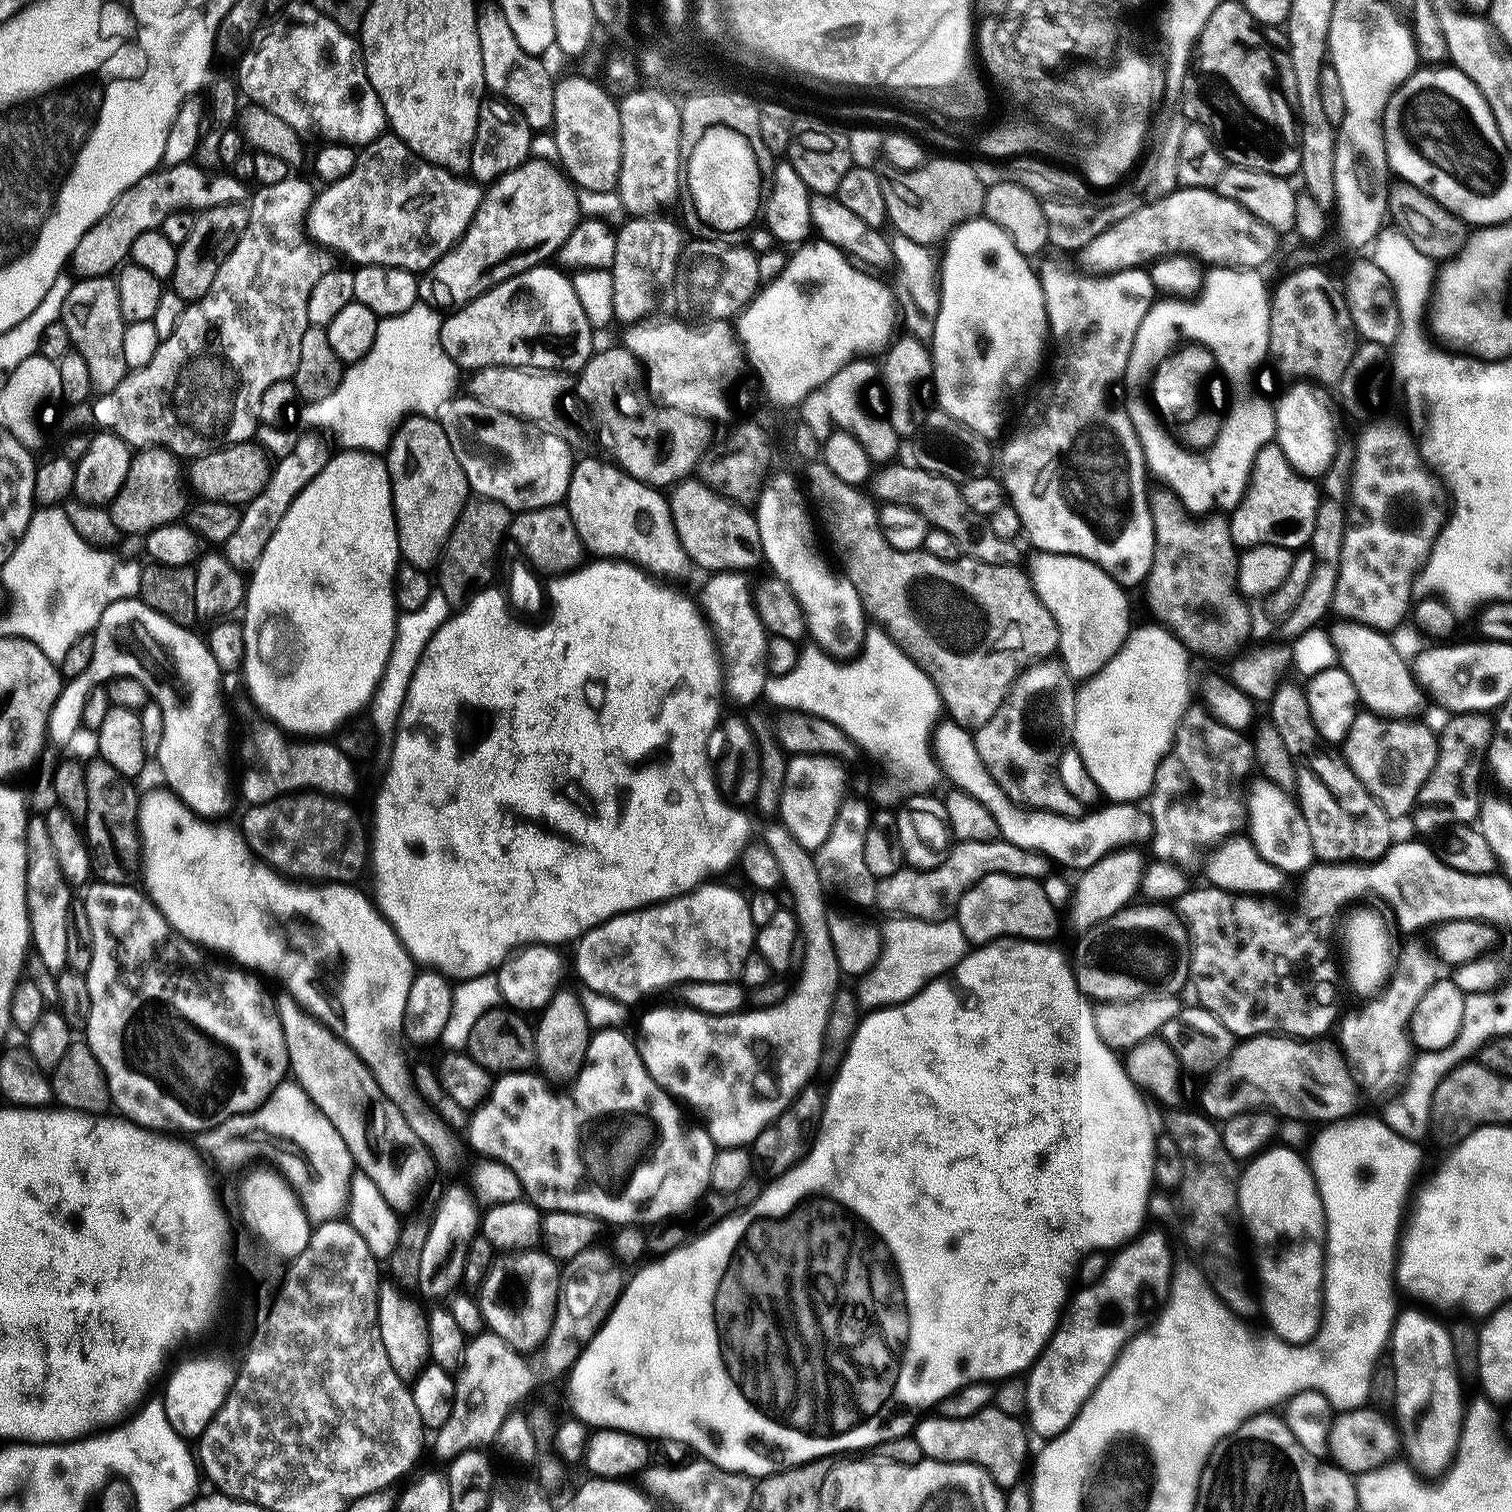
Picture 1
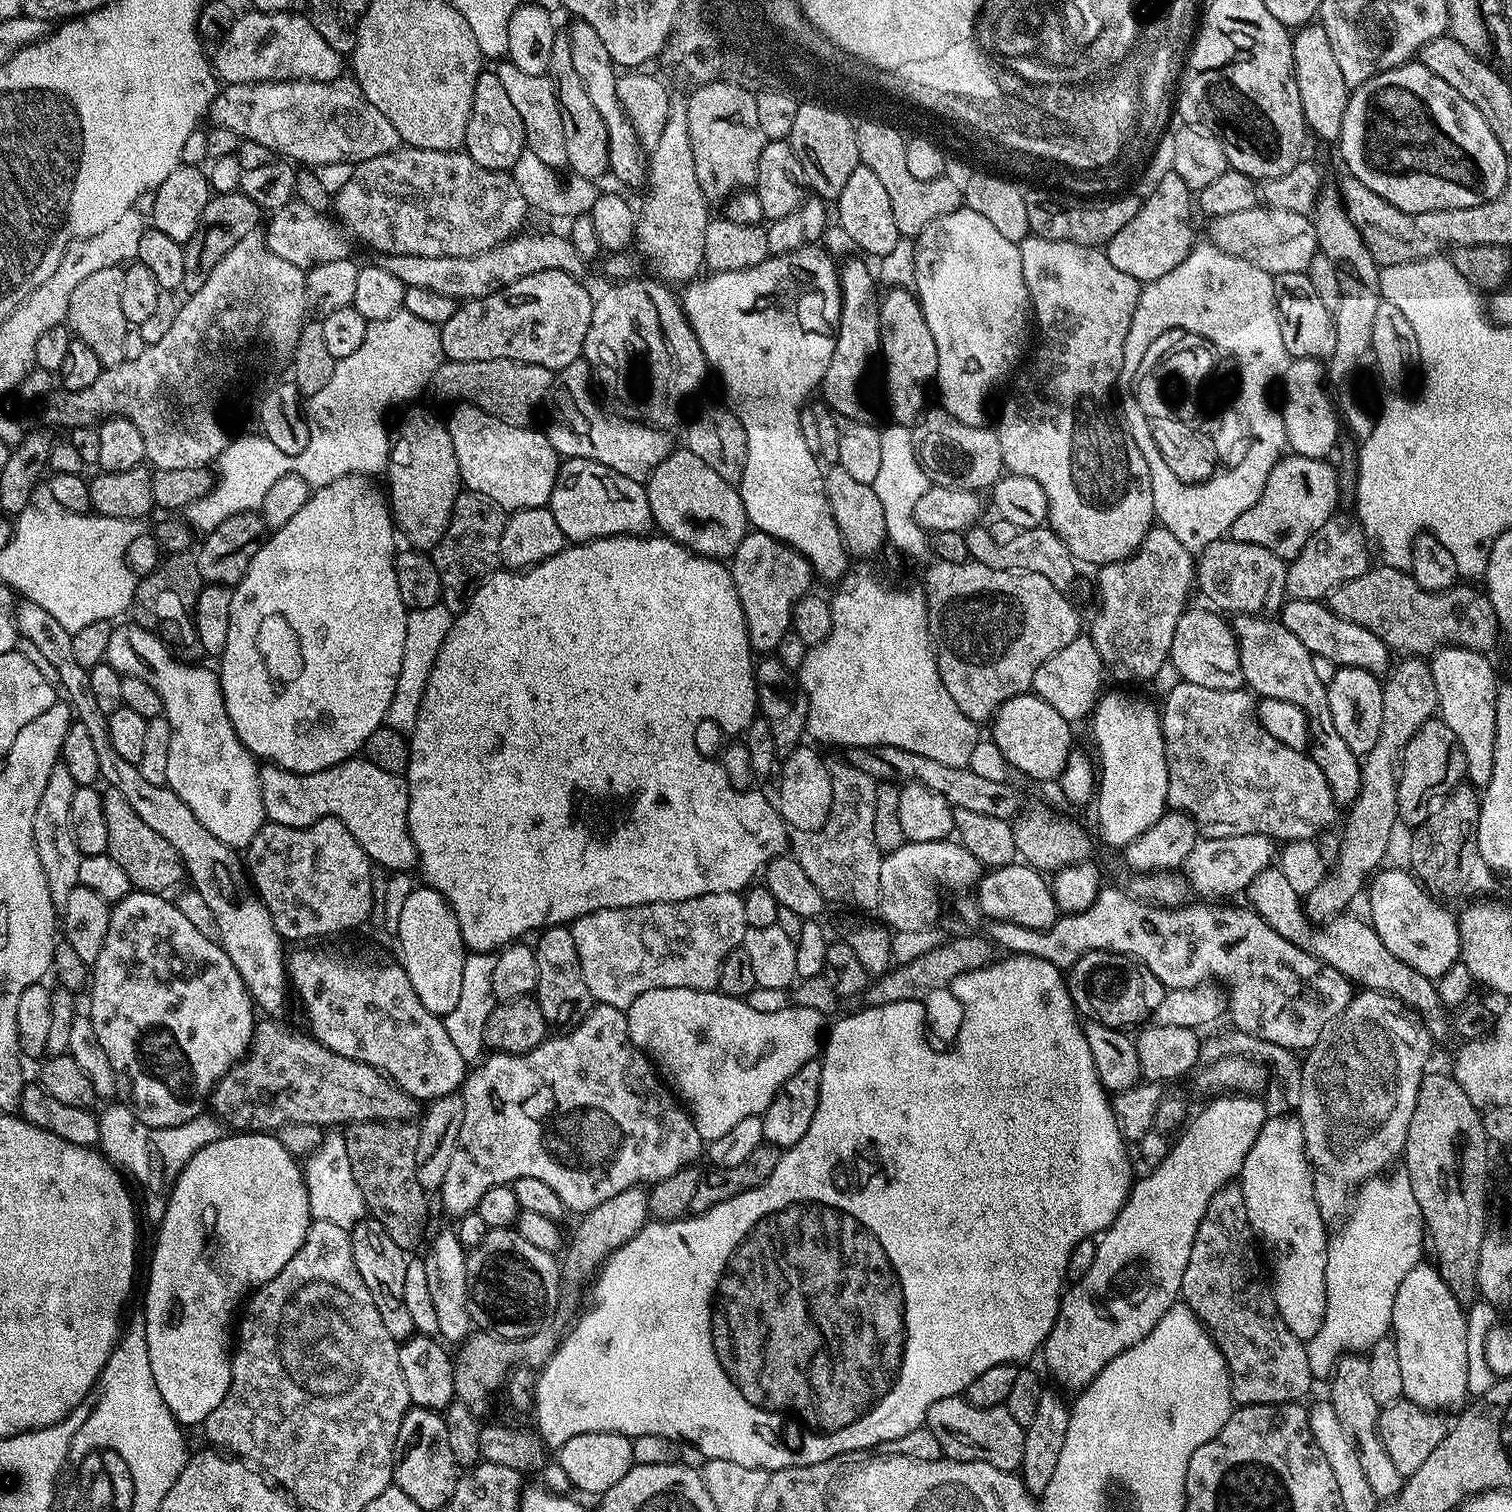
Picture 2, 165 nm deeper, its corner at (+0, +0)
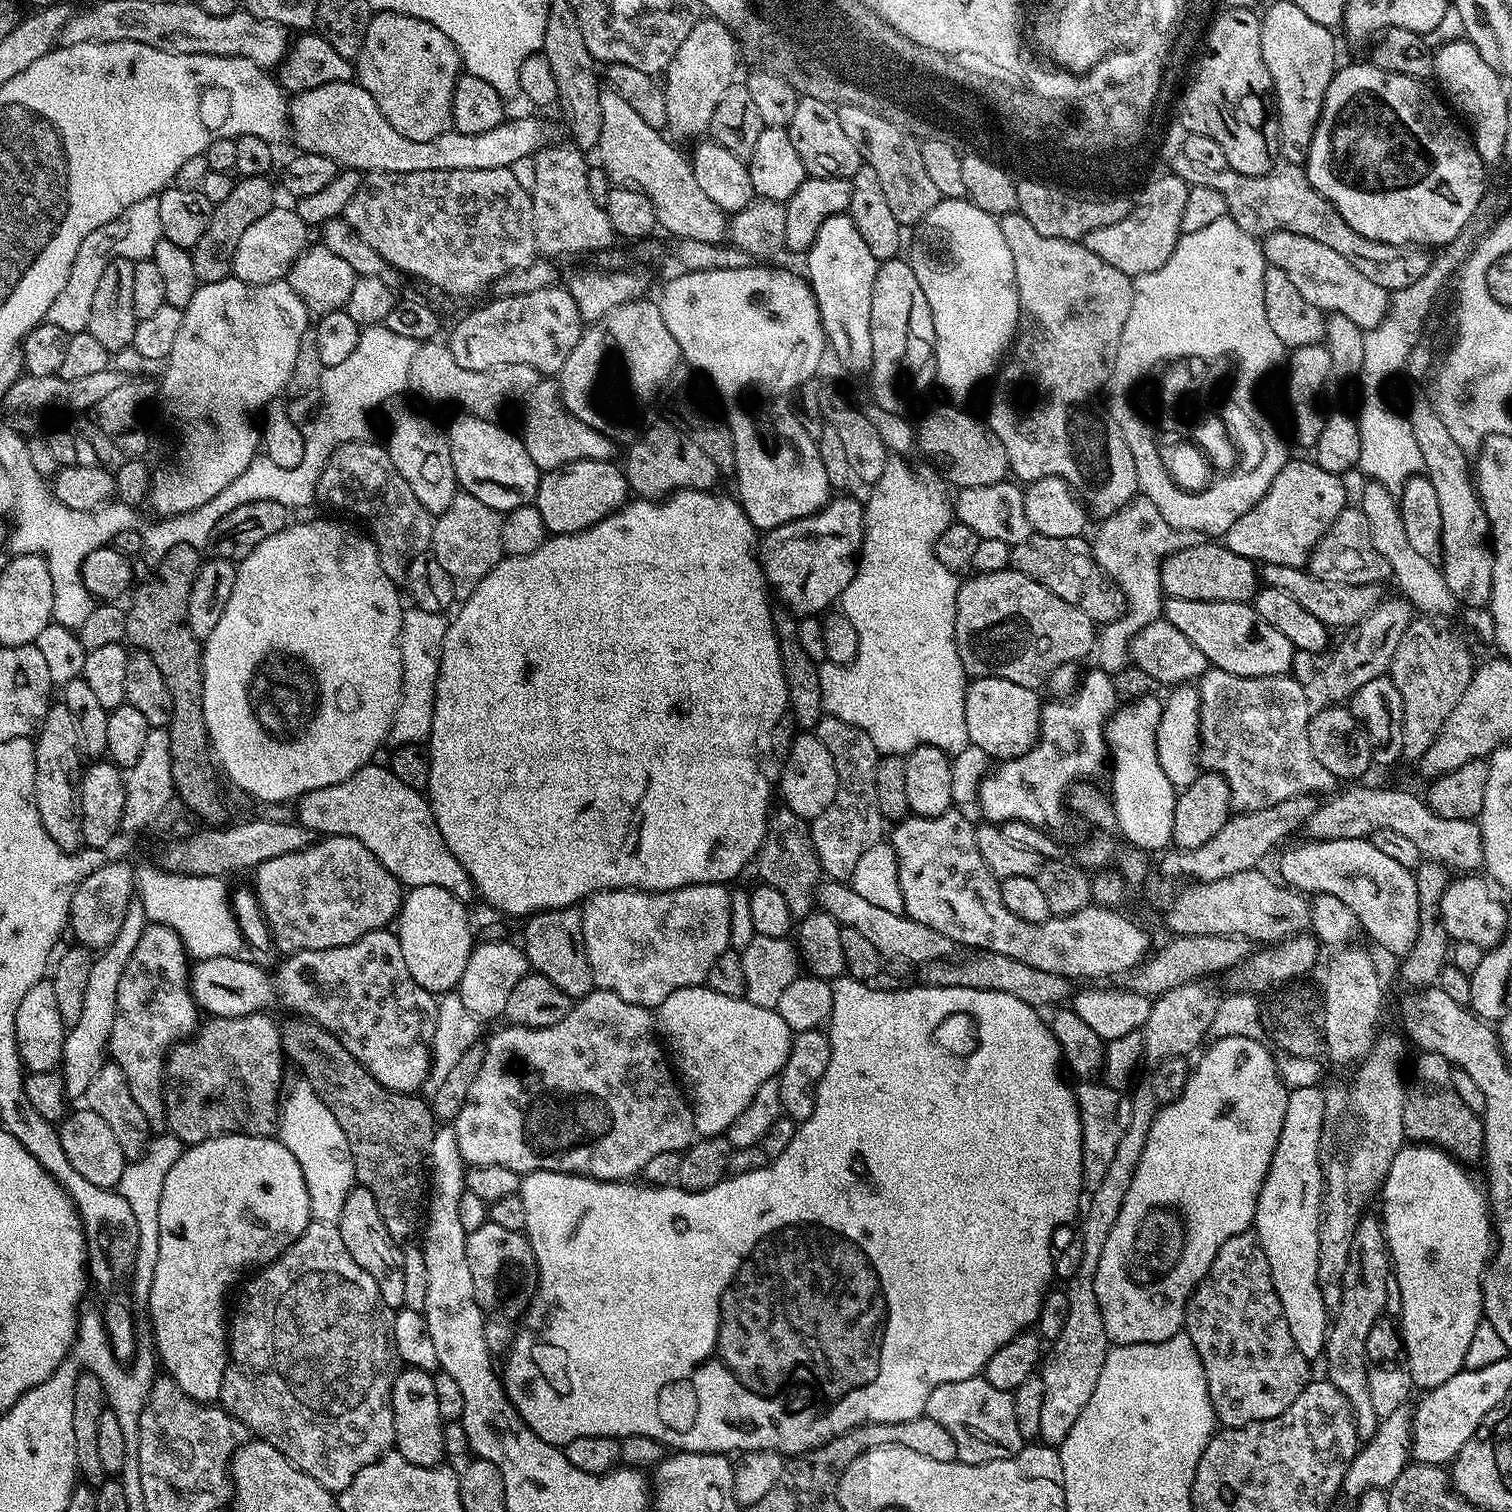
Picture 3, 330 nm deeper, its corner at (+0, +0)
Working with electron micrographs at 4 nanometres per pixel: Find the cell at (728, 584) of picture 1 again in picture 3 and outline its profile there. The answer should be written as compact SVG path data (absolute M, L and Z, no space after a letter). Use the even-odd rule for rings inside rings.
M837 495L819 512L767 529L759 541L760 568L769 589L797 617L827 613L854 578L860 544L864 540L864 504L854 497Z

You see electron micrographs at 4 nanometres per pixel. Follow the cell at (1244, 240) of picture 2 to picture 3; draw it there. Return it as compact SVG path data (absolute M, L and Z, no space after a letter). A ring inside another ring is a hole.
M1270 232L1263 237L1262 247L1265 261L1271 267L1284 271L1289 276L1290 282L1294 282L1294 286L1298 286L1302 298L1306 298L1306 302L1312 303L1313 306L1318 306L1321 312L1346 314L1346 318L1350 318L1350 322L1355 322L1357 326L1365 330L1378 327L1384 320L1384 316L1387 315L1390 293L1386 289L1382 289L1381 286L1370 282L1346 258L1342 258L1342 255L1338 254L1338 250L1334 250L1330 246L1322 246L1322 242L1314 242L1314 238L1306 238L1302 234L1294 234L1293 232Z

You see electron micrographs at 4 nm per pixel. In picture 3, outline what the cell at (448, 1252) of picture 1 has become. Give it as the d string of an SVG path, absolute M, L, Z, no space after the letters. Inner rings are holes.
M593 990L587 996L579 997L573 1003L570 1014L566 1014L566 1018L562 1018L562 1022L554 1026L545 1028L504 1026L501 1032L494 1033L489 1040L486 1040L482 1070L478 1070L478 1078L474 1078L474 1086L470 1086L470 1094L466 1094L466 1102L454 1122L458 1150L462 1150L465 1165L473 1168L506 1166L506 1170L514 1170L521 1174L565 1172L571 1176L589 1176L595 1180L628 1182L643 1173L646 1162L650 1162L650 1158L667 1152L683 1153L688 1145L693 1143L696 1127L692 1121L691 1107L674 1075L673 1065L665 1049L658 1043L657 1028L653 1013L649 1009L638 1006L634 1002L626 1002L613 992Z

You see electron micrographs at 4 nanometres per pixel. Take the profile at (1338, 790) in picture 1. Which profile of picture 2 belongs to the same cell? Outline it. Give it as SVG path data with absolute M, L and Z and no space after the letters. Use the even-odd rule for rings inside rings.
M1262 616L1235 617L1230 627L1236 637L1236 649L1240 652L1240 665L1244 675L1244 683L1257 697L1265 700L1281 700L1294 702L1307 714L1310 721L1310 755L1312 760L1322 770L1326 782L1332 791L1337 805L1348 806L1360 793L1361 761L1342 742L1342 734L1334 730L1334 722L1330 718L1330 698L1328 685L1318 678L1314 670L1312 653L1286 630L1286 626L1276 618Z

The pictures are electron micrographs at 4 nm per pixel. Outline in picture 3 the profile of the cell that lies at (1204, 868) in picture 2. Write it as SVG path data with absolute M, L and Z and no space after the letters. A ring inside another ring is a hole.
M1352 786L1349 792L1344 792L1341 796L1333 795L1331 798L1333 800L1328 800L1317 807L1315 814L1307 820L1304 824L1302 832L1303 835L1306 834L1307 839L1311 840L1362 840L1371 837L1372 833L1384 830L1394 830L1394 834L1402 834L1402 838L1410 838L1410 842L1414 842L1414 846L1418 846L1421 857L1427 858L1429 861L1442 864L1445 868L1451 870L1456 874L1472 874L1477 871L1484 863L1484 851L1482 850L1482 838L1480 837L1480 825L1479 823L1470 820L1455 820L1454 818L1442 818L1438 814L1434 814L1432 810L1428 808L1427 803L1423 799L1420 800L1412 792L1403 792L1400 788L1356 788L1360 786Z

